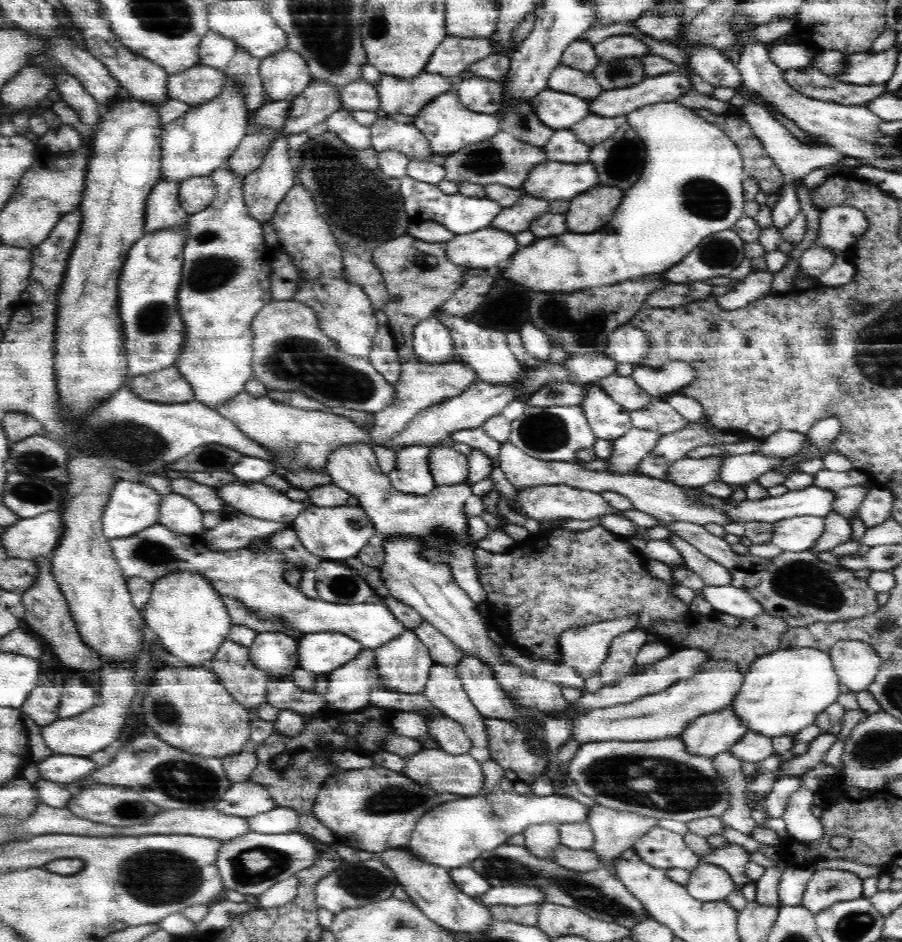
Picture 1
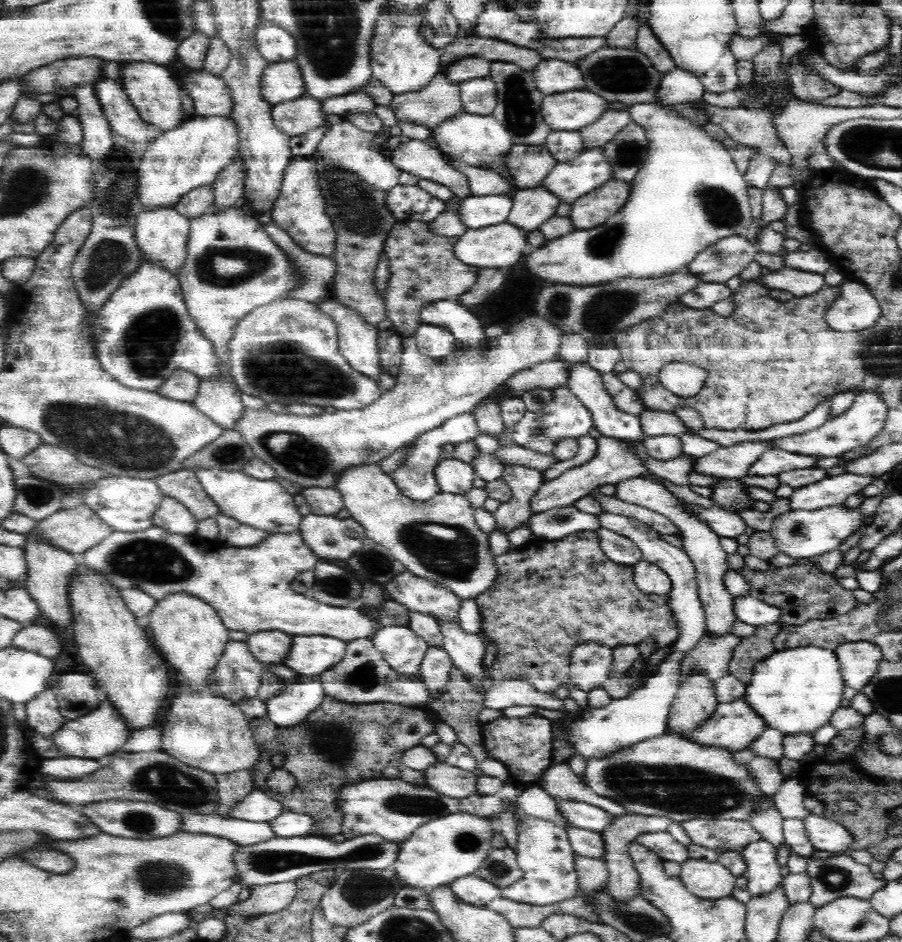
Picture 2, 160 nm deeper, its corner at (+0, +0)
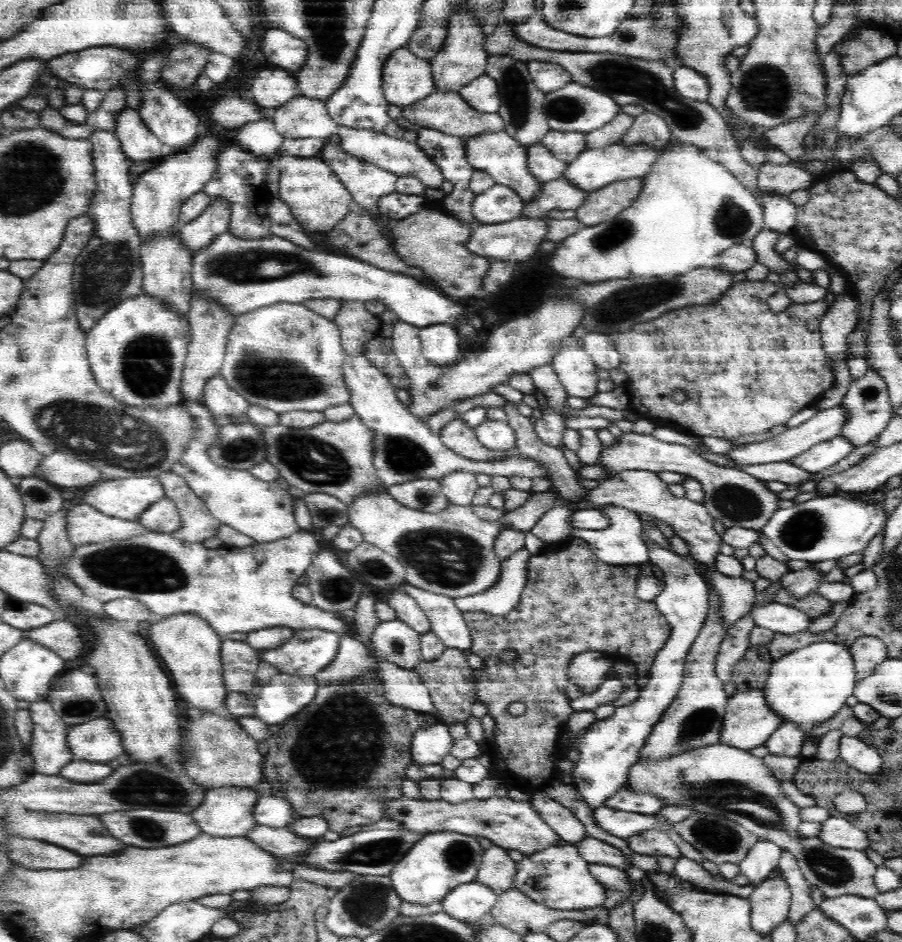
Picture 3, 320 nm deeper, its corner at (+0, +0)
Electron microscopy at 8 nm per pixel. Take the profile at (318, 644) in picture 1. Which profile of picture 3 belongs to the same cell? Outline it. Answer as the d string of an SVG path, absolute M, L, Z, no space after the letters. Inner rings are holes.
M304 629L278 648L261 650L259 659L290 676L313 676L328 666L338 652L340 633L322 629Z

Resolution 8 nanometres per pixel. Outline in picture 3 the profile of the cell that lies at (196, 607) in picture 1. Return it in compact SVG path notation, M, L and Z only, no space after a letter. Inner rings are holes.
M172 614L168 618L158 619L152 625L150 642L164 668L168 670L179 701L184 707L211 712L224 707L228 692L224 684L221 661L223 640L207 619L199 614Z

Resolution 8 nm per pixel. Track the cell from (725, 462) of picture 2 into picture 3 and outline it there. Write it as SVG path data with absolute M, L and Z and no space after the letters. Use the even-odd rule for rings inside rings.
M840 404L819 411L814 418L810 418L810 420L804 422L804 424L796 425L794 428L784 429L774 438L762 442L752 442L752 444L742 444L738 446L738 448L734 448L732 452L728 452L728 454L724 455L732 459L734 463L738 463L738 465L761 465L788 461L790 458L794 458L794 456L798 456L798 454L810 450L812 446L819 442L840 436L840 434L842 434L842 428L844 428L844 424L846 424L846 418L848 418L848 411Z

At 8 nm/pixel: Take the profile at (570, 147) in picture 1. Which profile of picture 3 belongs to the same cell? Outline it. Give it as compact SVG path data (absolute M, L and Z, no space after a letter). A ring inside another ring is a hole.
M550 129L540 143L556 158L567 163L572 162L572 160L587 148L585 133L578 133L576 131Z

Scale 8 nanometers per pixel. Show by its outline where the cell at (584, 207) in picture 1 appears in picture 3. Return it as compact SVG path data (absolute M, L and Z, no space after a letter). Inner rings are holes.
M644 177L612 182L591 191L575 210L577 220L582 226L594 226L614 218L640 196L642 186Z

